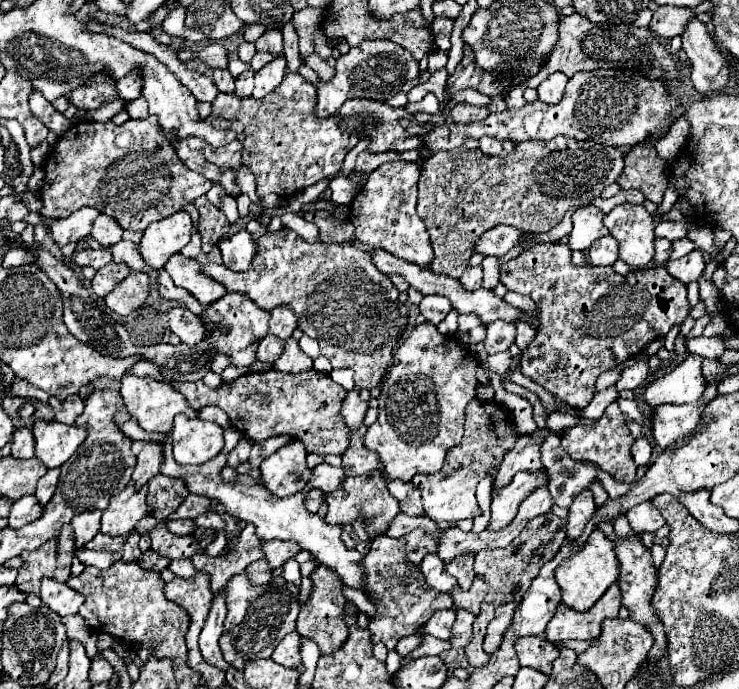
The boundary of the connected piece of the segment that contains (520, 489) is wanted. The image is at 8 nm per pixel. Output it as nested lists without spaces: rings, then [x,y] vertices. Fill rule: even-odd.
[[[517,472],[507,488],[495,492],[491,502],[491,520],[487,530],[503,530],[517,516],[519,504],[539,486],[547,484],[549,476],[541,472]]]

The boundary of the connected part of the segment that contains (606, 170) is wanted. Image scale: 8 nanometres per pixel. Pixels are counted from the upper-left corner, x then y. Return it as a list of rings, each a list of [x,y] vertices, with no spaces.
[[[557,136],[549,142],[521,142],[505,158],[489,158],[481,150],[467,150],[459,146],[455,150],[441,150],[427,158],[421,178],[419,178],[419,218],[425,222],[431,236],[431,246],[435,258],[429,266],[435,274],[445,274],[451,278],[461,278],[467,268],[469,258],[475,252],[475,242],[479,234],[491,230],[493,226],[507,224],[519,232],[549,232],[555,228],[567,212],[573,212],[581,206],[587,206],[603,188],[613,184],[623,172],[623,150],[615,146],[603,146],[591,140],[575,140],[567,136]]]

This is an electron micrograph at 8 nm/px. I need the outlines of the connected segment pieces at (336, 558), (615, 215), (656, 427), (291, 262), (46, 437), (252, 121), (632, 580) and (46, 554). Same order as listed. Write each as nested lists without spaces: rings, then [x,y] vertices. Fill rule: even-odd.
[[[127,408],[117,410],[115,412],[115,424],[121,428],[121,432],[131,438],[131,440],[153,440],[163,444],[163,466],[161,466],[161,474],[169,476],[169,478],[179,478],[185,482],[187,490],[191,494],[197,496],[207,496],[211,500],[217,500],[219,504],[223,504],[225,512],[231,516],[237,516],[245,522],[251,522],[257,530],[257,536],[261,540],[295,540],[299,546],[303,546],[303,550],[309,550],[313,556],[317,556],[317,562],[337,570],[337,574],[343,578],[343,582],[351,588],[359,588],[363,590],[363,554],[359,554],[357,550],[349,550],[345,548],[345,544],[341,542],[341,526],[333,526],[327,524],[323,518],[319,518],[319,514],[313,514],[305,508],[305,496],[311,490],[311,486],[307,484],[307,488],[295,496],[289,498],[279,498],[275,494],[271,494],[265,486],[255,484],[255,486],[245,486],[241,482],[227,482],[221,478],[221,468],[227,464],[227,456],[229,452],[239,443],[243,437],[239,431],[224,431],[224,447],[221,454],[218,454],[205,464],[199,466],[181,466],[175,462],[173,452],[171,452],[171,438],[169,434],[159,434],[159,432],[145,432],[135,418],[127,412]]]
[[[641,204],[615,206],[605,214],[605,226],[619,240],[619,258],[633,268],[645,268],[655,254],[655,222]]]
[[[699,400],[693,404],[663,404],[653,408],[653,438],[661,448],[671,446],[675,440],[683,438],[695,430],[709,400]]]
[[[281,228],[279,232],[265,234],[259,240],[259,258],[255,258],[255,266],[247,272],[233,272],[225,268],[223,264],[205,264],[203,272],[211,276],[213,280],[227,286],[229,292],[241,292],[249,296],[259,308],[273,310],[275,306],[289,306],[297,318],[299,328],[303,334],[315,338],[321,346],[321,354],[327,356],[333,364],[333,368],[353,368],[355,370],[355,382],[359,388],[373,390],[385,376],[387,368],[391,366],[391,354],[395,340],[403,336],[407,322],[409,322],[409,310],[405,304],[397,300],[397,288],[385,276],[375,268],[371,262],[371,254],[363,252],[351,244],[307,244],[301,236],[297,236],[289,228]],[[353,288],[353,292],[345,292]]]
[[[37,420],[33,424],[33,436],[35,456],[47,468],[57,468],[75,454],[75,450],[87,438],[87,430],[79,426],[67,426],[55,420]]]
[[[288,73],[275,92],[267,94],[263,100],[255,98],[239,98],[235,94],[223,94],[219,92],[213,106],[213,118],[227,118],[227,120],[239,120],[245,126],[245,140],[243,140],[243,164],[253,170],[257,178],[257,194],[263,198],[265,194],[277,194],[281,198],[289,198],[291,194],[305,190],[307,186],[333,176],[339,172],[341,162],[345,160],[347,152],[365,136],[371,138],[369,152],[385,152],[397,138],[407,138],[405,130],[411,122],[417,122],[405,108],[391,108],[385,102],[375,100],[347,100],[343,108],[329,116],[329,118],[317,118],[313,114],[313,106],[317,101],[315,86],[307,82],[299,73]]]
[[[617,538],[615,542],[615,550],[617,550],[617,558],[621,562],[621,574],[619,574],[619,588],[623,592],[623,604],[629,608],[631,612],[631,618],[635,618],[637,622],[645,624],[647,630],[653,634],[655,638],[655,646],[651,648],[649,652],[649,662],[653,658],[661,658],[667,650],[667,638],[665,638],[665,632],[663,632],[663,624],[659,622],[659,618],[655,616],[653,612],[653,606],[651,606],[651,594],[659,582],[659,576],[657,576],[657,570],[653,566],[653,560],[651,560],[651,554],[647,552],[647,548],[639,542],[639,538]]]
[[[59,538],[47,540],[47,544],[39,546],[33,552],[23,552],[23,566],[19,568],[17,574],[17,588],[25,594],[37,594],[39,596],[39,586],[43,578],[53,578],[55,574],[55,550],[57,550]]]

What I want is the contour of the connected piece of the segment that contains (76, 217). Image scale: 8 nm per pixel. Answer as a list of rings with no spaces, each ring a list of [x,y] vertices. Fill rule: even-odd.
[[[83,208],[83,210],[77,210],[73,212],[69,218],[61,218],[61,220],[55,220],[49,228],[55,244],[59,248],[63,248],[65,244],[69,242],[79,242],[81,238],[89,236],[91,232],[91,224],[93,220],[99,216],[99,212],[95,208]]]

